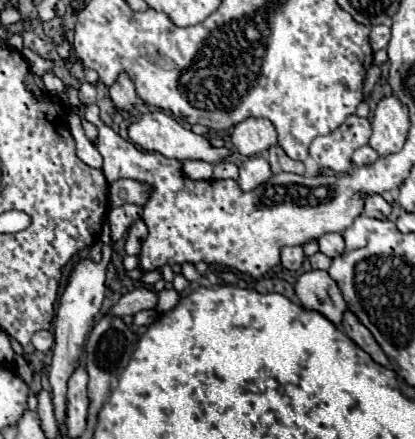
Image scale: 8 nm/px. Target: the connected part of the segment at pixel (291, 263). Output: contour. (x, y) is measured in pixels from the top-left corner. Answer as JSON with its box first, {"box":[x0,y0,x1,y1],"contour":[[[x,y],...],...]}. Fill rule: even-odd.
{"box":[282,246,306,270],"contour":[[[290,246],[290,248],[282,248],[282,266],[288,270],[300,270],[302,264],[306,260],[306,254],[302,250],[302,246]]]}

